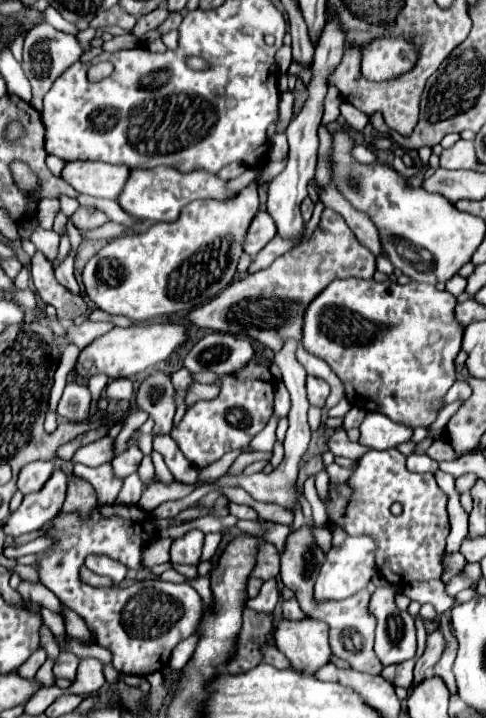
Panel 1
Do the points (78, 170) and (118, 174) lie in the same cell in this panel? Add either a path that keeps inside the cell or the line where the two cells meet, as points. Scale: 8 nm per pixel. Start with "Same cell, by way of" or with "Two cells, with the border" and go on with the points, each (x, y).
Same cell, by way of (98, 174)

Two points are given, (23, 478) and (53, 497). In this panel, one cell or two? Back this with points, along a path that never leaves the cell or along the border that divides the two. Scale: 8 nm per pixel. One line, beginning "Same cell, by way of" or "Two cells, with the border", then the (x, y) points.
Two cells, with the border (25, 496), (40, 491), (46, 484), (46, 481), (52, 476), (53, 470), (56, 467)

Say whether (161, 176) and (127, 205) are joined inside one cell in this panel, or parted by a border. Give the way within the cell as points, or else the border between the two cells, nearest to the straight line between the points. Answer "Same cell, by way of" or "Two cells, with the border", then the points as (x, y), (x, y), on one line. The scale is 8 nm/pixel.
Same cell, by way of (130, 208)

